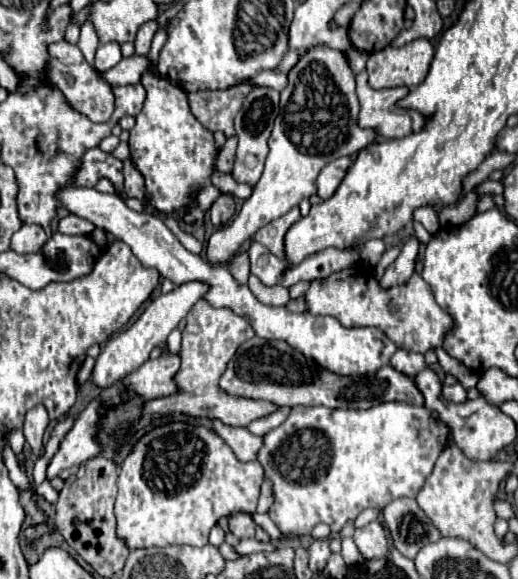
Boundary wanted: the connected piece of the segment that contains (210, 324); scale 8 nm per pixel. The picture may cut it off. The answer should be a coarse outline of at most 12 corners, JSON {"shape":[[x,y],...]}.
{"shape":[[199,300],[187,314],[179,392],[151,400],[139,426],[163,412],[229,426],[277,410],[213,386],[251,324]]}

